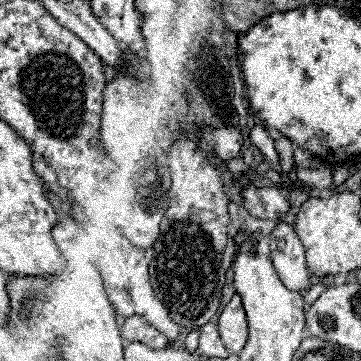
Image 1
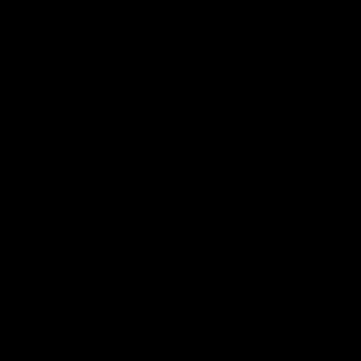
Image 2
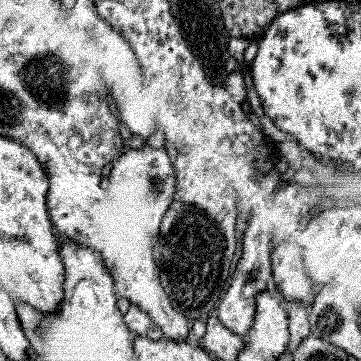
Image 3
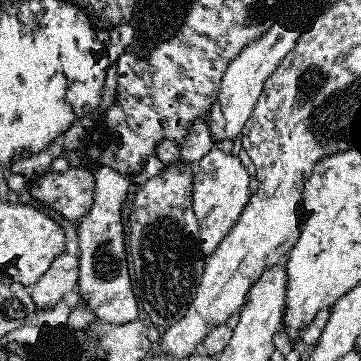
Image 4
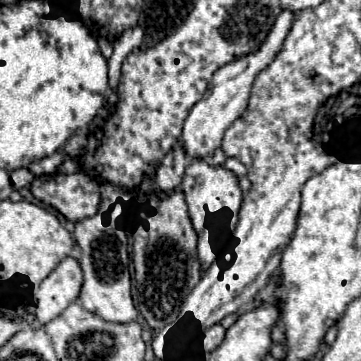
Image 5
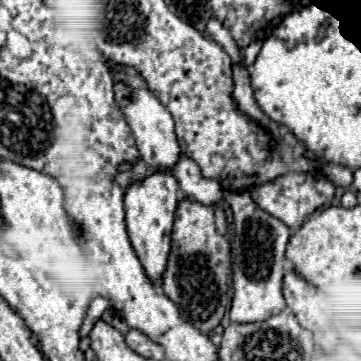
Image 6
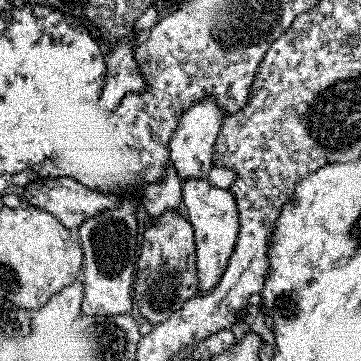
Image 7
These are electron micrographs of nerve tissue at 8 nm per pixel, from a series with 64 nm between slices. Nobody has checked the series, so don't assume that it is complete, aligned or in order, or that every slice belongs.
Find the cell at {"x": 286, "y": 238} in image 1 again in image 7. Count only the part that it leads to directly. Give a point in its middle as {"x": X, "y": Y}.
{"x": 51, "y": 324}

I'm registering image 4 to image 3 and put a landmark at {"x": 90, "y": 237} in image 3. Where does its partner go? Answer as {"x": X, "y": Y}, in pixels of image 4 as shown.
{"x": 265, "y": 250}

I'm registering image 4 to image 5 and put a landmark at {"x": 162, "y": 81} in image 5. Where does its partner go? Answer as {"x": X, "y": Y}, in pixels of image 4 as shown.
{"x": 168, "y": 76}

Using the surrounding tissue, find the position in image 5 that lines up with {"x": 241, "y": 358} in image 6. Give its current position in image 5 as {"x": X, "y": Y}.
{"x": 123, "y": 355}

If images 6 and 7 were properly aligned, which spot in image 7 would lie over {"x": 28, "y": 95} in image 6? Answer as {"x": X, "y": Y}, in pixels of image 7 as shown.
{"x": 340, "y": 89}

